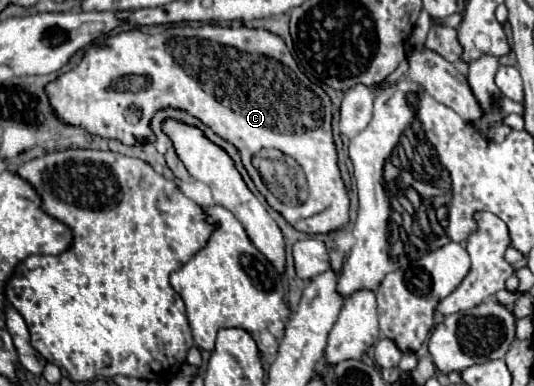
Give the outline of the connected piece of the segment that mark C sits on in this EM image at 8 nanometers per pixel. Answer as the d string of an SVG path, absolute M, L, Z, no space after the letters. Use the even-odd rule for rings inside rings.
M203 24L199 28L173 26L159 34L127 30L109 35L103 46L89 46L85 50L83 60L77 68L61 74L57 82L49 84L49 98L53 98L57 114L61 114L61 118L65 118L65 122L69 122L71 126L85 126L85 130L89 130L91 134L97 134L101 138L115 138L127 146L133 146L137 142L149 142L155 138L149 128L149 120L159 108L171 106L187 110L241 152L243 166L247 168L249 176L253 178L259 192L267 198L267 202L269 190L261 182L259 172L253 168L251 158L261 148L272 148L262 150L281 150L297 160L297 164L305 170L307 176L309 198L299 208L275 208L295 230L301 230L305 234L329 234L349 222L349 196L337 166L337 152L331 132L331 100L319 84L313 84L299 70L285 42L269 30ZM129 74L147 76L149 86L141 92L117 92L113 88L115 82L121 76Z

